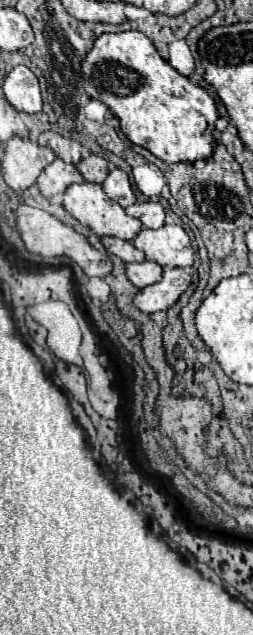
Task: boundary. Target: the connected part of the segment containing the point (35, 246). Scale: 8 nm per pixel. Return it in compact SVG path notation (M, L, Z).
M20 205L18 211L16 211L16 227L26 243L26 249L30 253L38 253L42 257L60 257L60 255L66 255L70 257L72 261L76 261L82 271L88 275L88 277L106 277L108 273L112 273L112 261L108 259L106 253L94 249L88 239L84 235L80 235L74 227L62 223L60 219L52 217L50 213L42 211L42 209L36 209L36 207L30 207L30 205Z

